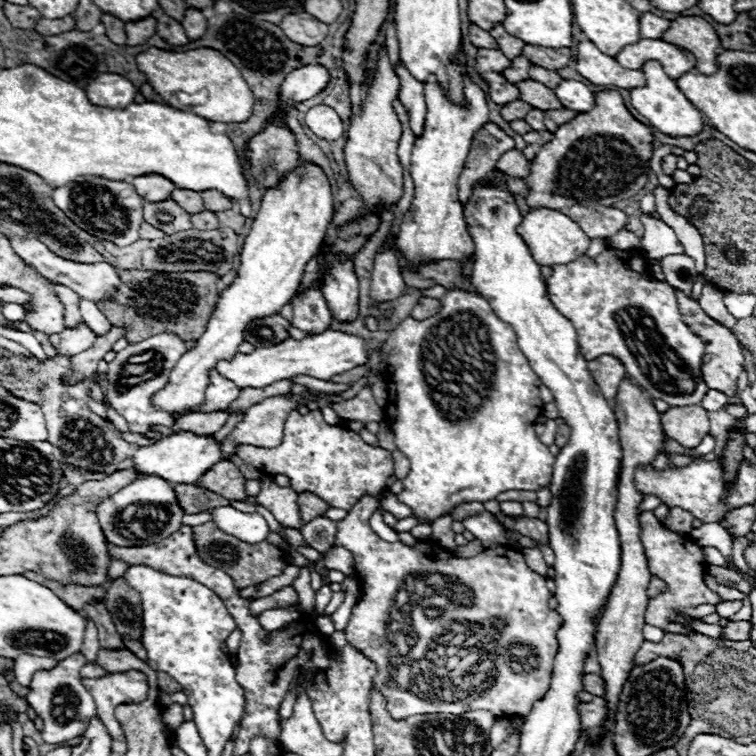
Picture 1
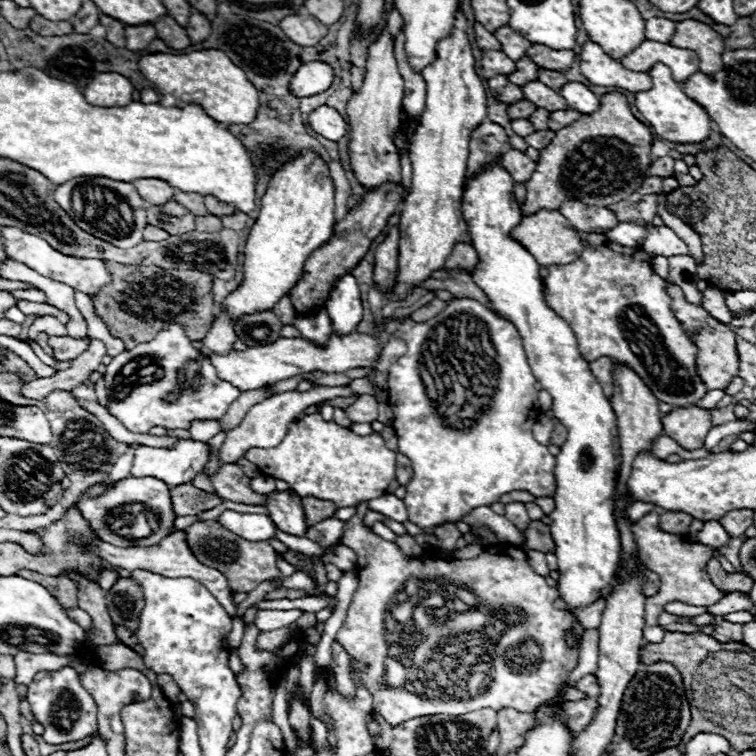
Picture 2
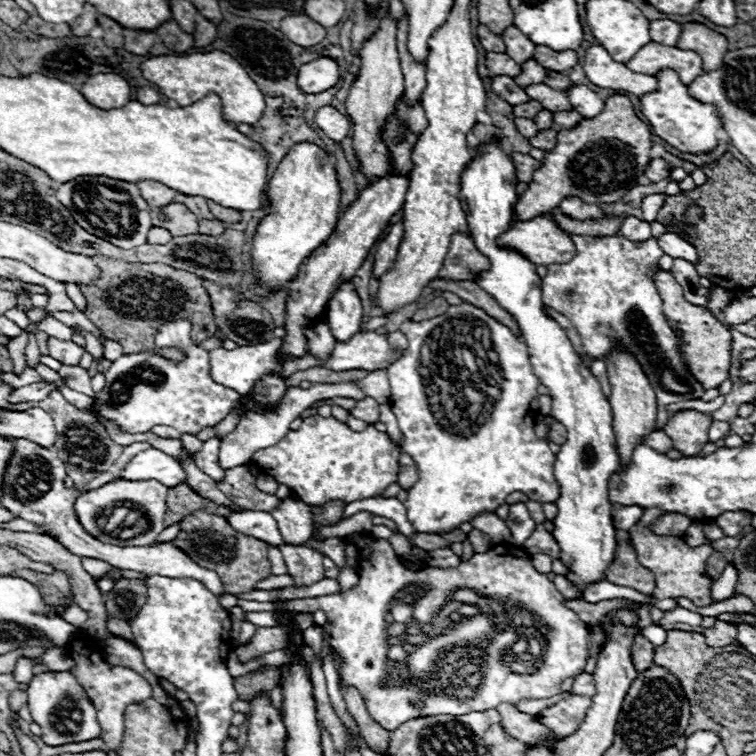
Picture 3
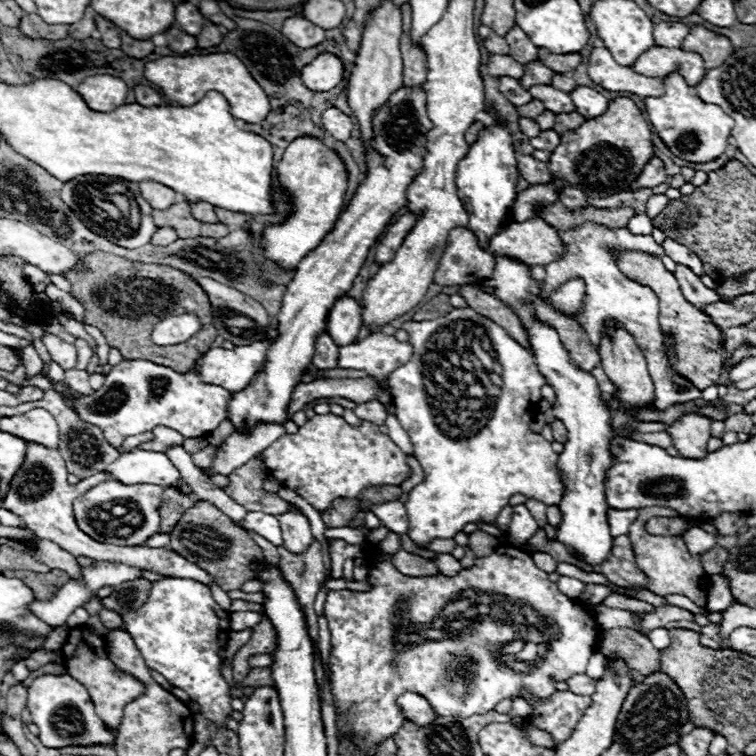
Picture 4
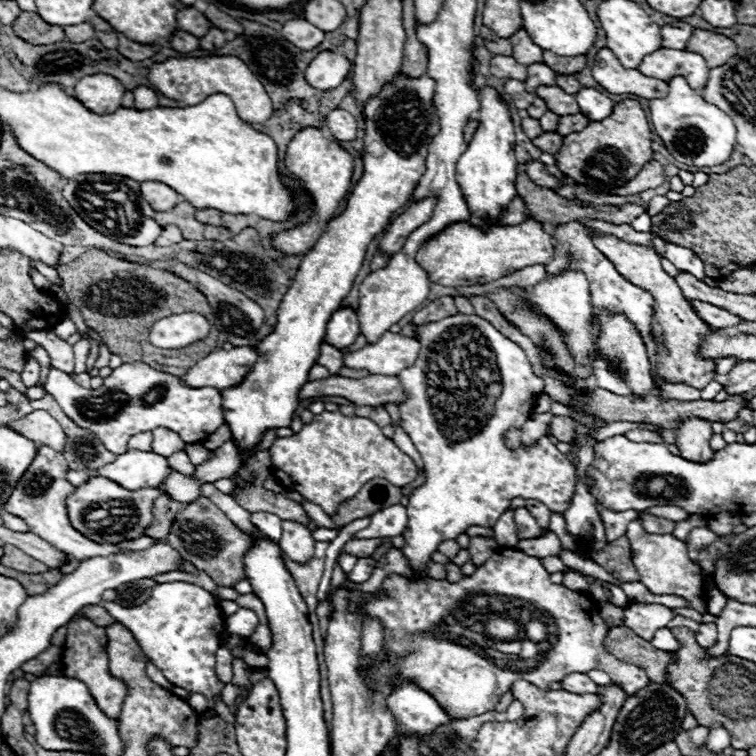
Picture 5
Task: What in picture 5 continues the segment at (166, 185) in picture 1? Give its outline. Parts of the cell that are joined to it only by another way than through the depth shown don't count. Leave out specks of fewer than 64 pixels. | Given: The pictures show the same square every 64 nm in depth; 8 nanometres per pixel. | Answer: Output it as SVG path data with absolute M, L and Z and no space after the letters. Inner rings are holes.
M142 182L140 192L156 212L166 212L180 202L178 192L162 182Z

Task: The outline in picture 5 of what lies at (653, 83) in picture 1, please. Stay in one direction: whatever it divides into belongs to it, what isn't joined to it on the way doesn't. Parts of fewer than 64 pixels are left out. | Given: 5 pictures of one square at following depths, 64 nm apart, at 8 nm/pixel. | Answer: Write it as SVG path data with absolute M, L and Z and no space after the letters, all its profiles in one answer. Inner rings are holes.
M682 76L668 82L668 96L662 100L648 100L650 122L654 132L662 138L668 152L688 166L716 166L728 160L736 146L736 126L728 114L714 104L708 104L696 90L688 86Z

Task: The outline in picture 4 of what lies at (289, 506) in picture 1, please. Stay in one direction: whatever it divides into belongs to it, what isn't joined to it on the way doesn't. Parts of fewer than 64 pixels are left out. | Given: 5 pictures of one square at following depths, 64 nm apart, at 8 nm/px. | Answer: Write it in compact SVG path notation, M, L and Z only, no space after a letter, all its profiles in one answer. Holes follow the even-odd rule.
M292 506L292 508L294 508L294 512L278 514L278 522L282 528L282 538L284 538L282 546L288 548L290 552L302 552L314 542L314 538L312 538L308 518L300 512L300 508L296 508L296 506Z

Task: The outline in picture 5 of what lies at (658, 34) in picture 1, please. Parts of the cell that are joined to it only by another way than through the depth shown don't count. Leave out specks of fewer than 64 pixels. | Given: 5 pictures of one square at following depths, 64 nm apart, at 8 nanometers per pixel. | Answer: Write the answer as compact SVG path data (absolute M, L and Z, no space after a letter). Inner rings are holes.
M678 22L678 26L670 26L664 24L662 26L662 46L664 48L676 48L676 50L684 50L688 38L692 36L692 26Z

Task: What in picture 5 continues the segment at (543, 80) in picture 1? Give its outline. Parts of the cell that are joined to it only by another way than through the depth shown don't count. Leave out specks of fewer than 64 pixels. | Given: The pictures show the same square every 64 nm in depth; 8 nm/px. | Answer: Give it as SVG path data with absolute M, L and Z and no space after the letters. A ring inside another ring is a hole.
M570 74L556 76L556 86L562 88L564 92L568 92L568 94L574 94L574 92L580 90L580 82L574 76L570 76Z

